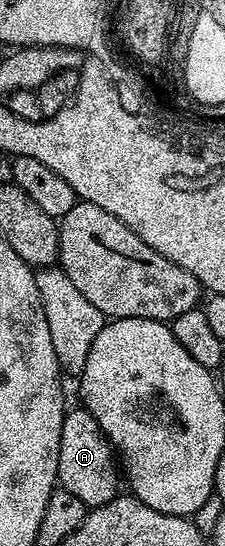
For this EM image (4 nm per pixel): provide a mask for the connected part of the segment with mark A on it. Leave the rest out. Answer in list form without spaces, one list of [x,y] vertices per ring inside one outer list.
[[[83,407],[69,408],[64,414],[62,443],[58,451],[59,488],[70,491],[70,495],[78,495],[84,505],[95,507],[117,497],[116,484],[119,481],[121,484],[122,477],[118,472],[118,461],[112,444],[108,442],[102,427],[98,427],[94,415],[90,415]]]

